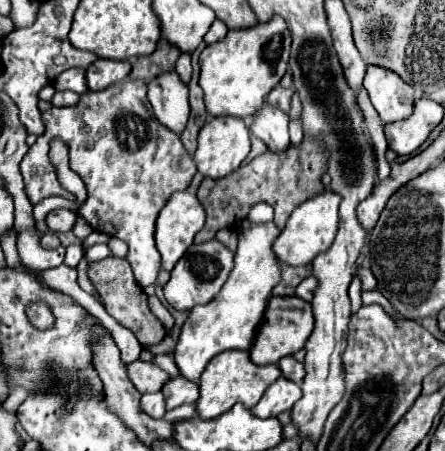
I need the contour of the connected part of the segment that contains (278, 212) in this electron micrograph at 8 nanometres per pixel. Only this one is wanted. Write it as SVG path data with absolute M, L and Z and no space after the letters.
M304 138L298 146L288 146L282 154L266 152L246 166L240 166L230 178L210 180L204 178L198 188L198 200L206 210L206 224L196 234L194 242L208 242L216 238L216 232L222 228L234 228L238 222L246 220L252 206L258 202L266 202L274 208L274 224L282 230L288 216L296 206L322 194L326 188L320 182L320 176L326 172L326 158L322 158L322 150L316 138Z

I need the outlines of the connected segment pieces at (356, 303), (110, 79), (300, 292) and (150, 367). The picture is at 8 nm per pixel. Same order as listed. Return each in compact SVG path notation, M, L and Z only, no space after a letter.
M354 276L352 284L350 284L350 288L348 288L348 294L350 294L350 300L352 300L352 312L356 312L356 310L362 306L362 302L360 302L360 286L362 286L360 278Z
M98 58L86 70L86 84L88 84L88 90L104 90L114 82L128 78L128 74L130 74L130 62Z
M308 276L308 278L304 278L298 286L296 286L296 296L298 298L302 298L302 300L306 300L306 302L310 302L310 298L312 298L312 294L314 294L314 288L316 288L316 278L314 276Z
M134 360L132 364L126 366L128 370L128 378L132 380L134 388L140 394L148 394L148 392L158 392L164 382L170 378L162 368L158 368L154 362L142 362L142 360Z

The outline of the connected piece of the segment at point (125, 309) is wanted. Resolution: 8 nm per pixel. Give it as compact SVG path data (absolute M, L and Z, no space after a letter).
M104 258L100 262L90 262L88 264L88 278L94 284L94 288L98 290L106 312L118 324L132 330L136 334L136 338L140 340L140 344L158 344L158 342L162 342L162 338L164 338L162 322L150 312L148 302L146 302L146 294L134 282L134 276L132 276L132 270L130 270L130 264L126 262L126 258Z

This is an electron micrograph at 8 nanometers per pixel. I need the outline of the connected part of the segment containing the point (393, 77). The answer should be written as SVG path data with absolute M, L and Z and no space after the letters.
M368 66L364 88L368 90L372 106L380 114L382 122L404 120L412 114L414 90L398 74L382 66Z

